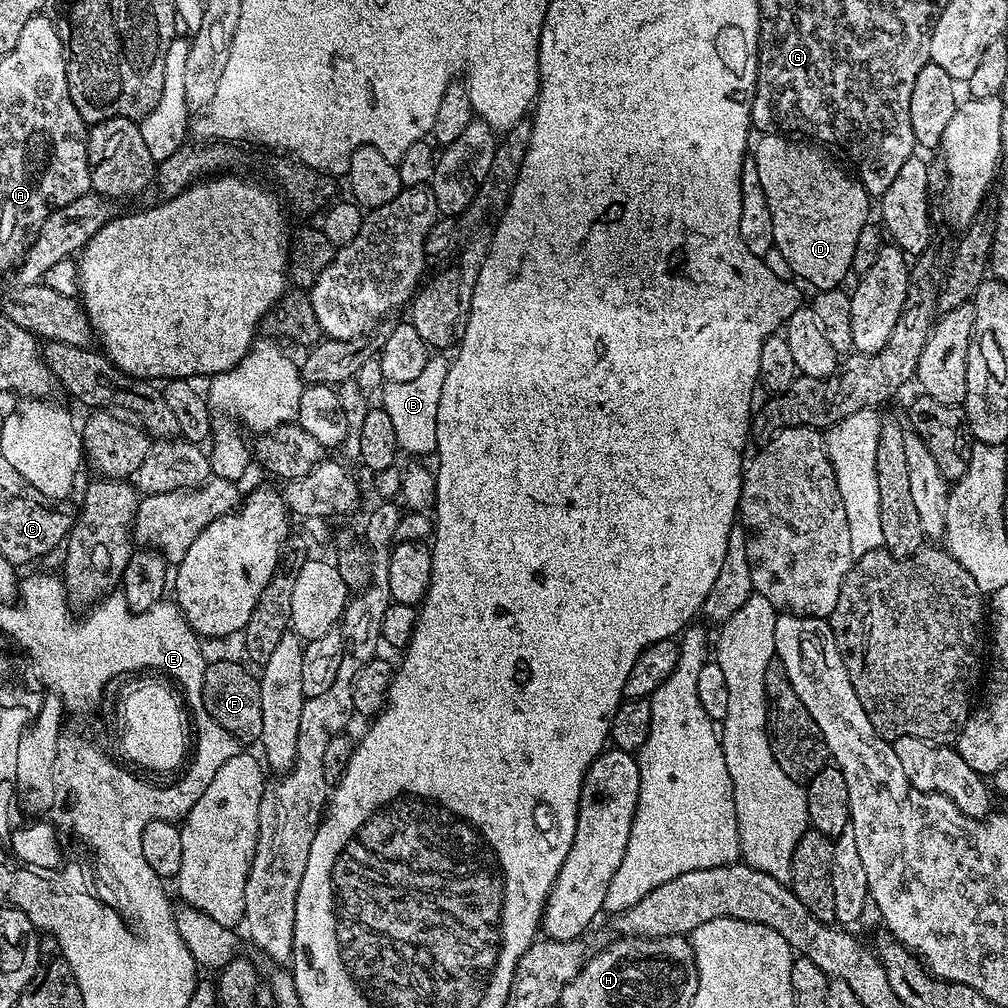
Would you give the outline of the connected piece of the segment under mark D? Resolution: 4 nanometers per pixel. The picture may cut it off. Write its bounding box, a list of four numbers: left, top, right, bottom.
[750,134,870,289]

